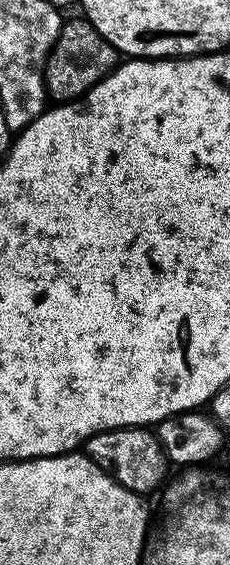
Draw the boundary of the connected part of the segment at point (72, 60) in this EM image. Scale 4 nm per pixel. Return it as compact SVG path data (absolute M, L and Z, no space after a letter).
M68 17L59 30L57 40L47 58L47 66L43 69L43 79L47 85L47 97L56 103L73 102L81 98L89 88L96 86L105 75L111 73L117 65L117 51L115 47L93 28L86 17Z

